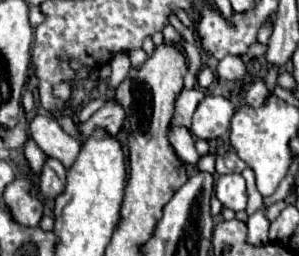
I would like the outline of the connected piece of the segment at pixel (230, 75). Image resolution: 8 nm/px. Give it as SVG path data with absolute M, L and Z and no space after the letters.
M226 56L224 60L218 62L218 68L216 68L216 74L218 78L226 80L226 82L240 82L246 78L248 70L246 70L246 64L242 62L240 56Z

